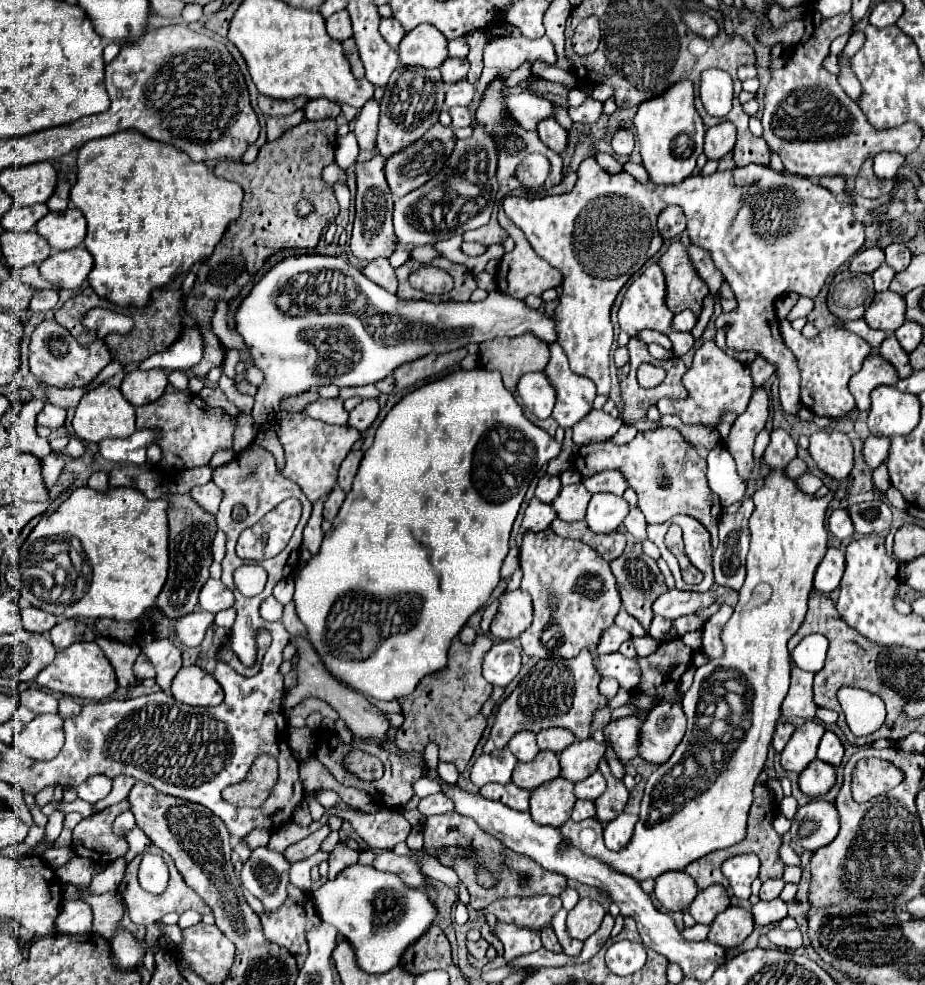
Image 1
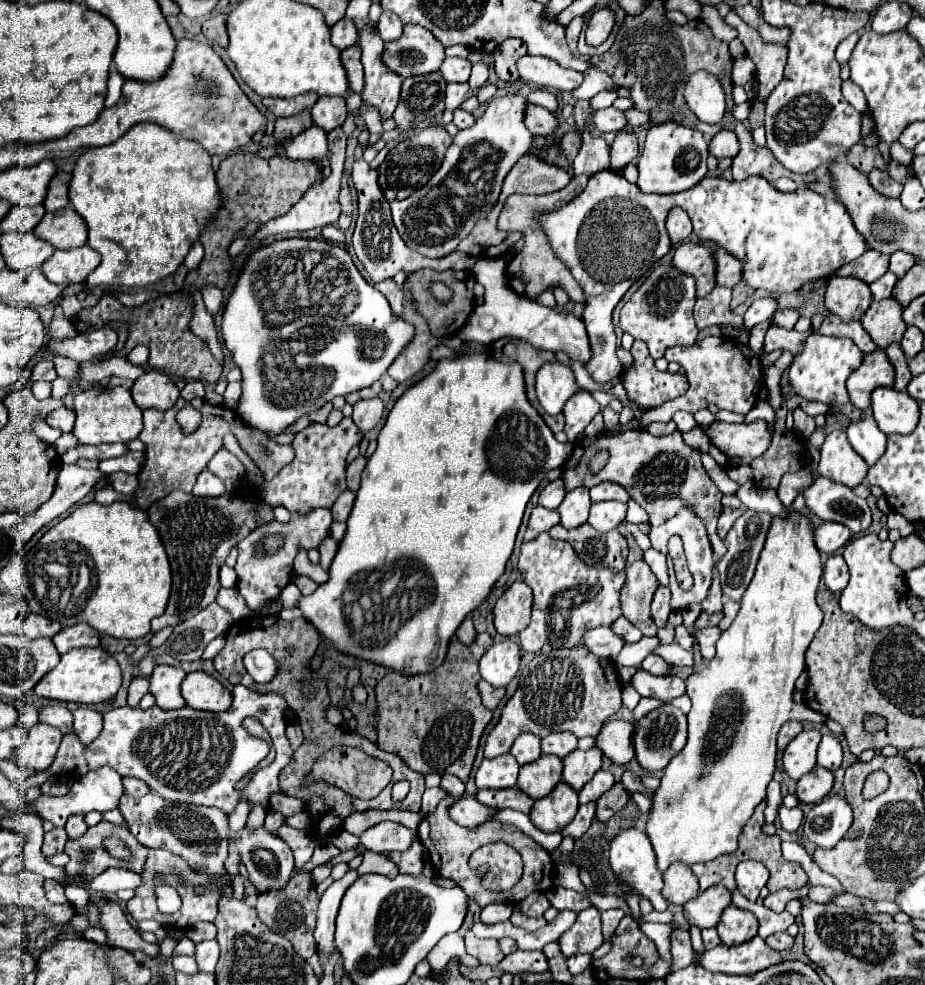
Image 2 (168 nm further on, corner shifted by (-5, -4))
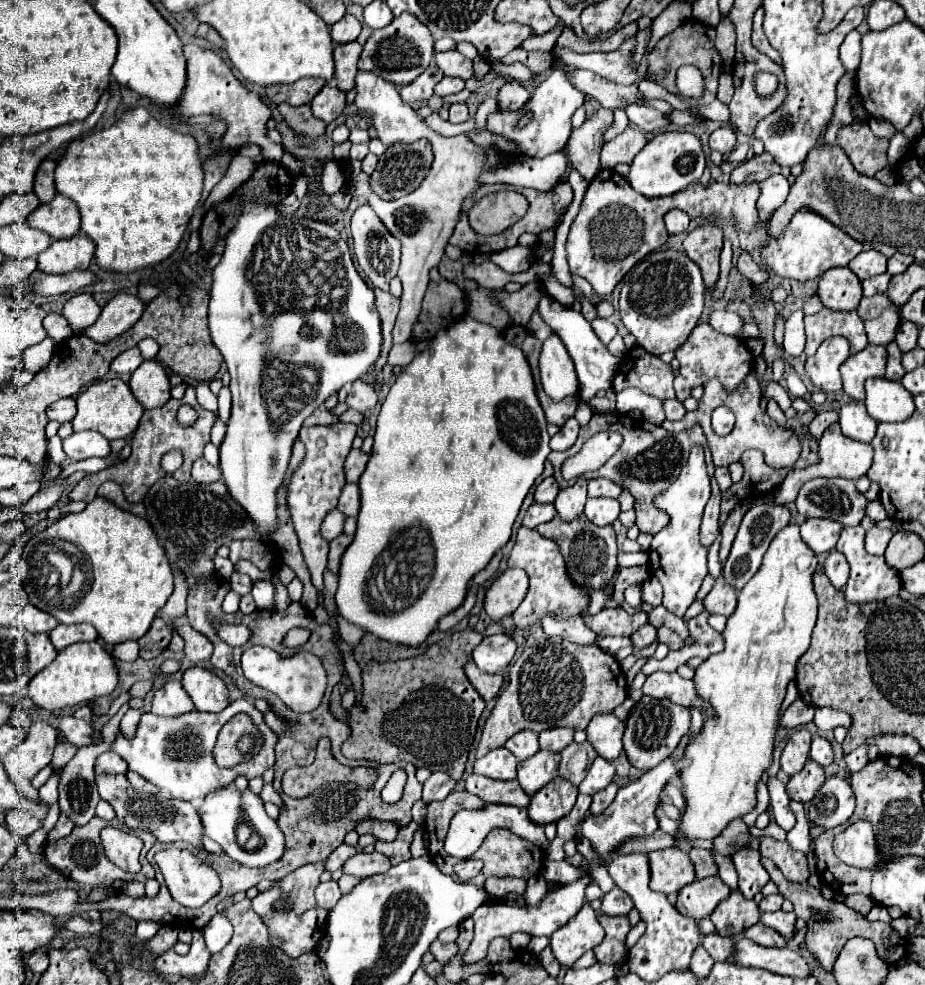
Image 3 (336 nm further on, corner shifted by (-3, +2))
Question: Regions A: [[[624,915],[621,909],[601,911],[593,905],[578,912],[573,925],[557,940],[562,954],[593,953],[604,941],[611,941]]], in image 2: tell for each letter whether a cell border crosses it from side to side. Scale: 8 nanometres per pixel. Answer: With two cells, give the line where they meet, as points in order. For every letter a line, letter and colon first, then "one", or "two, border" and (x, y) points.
A: two, border (601, 911), (600, 929), (604, 940)

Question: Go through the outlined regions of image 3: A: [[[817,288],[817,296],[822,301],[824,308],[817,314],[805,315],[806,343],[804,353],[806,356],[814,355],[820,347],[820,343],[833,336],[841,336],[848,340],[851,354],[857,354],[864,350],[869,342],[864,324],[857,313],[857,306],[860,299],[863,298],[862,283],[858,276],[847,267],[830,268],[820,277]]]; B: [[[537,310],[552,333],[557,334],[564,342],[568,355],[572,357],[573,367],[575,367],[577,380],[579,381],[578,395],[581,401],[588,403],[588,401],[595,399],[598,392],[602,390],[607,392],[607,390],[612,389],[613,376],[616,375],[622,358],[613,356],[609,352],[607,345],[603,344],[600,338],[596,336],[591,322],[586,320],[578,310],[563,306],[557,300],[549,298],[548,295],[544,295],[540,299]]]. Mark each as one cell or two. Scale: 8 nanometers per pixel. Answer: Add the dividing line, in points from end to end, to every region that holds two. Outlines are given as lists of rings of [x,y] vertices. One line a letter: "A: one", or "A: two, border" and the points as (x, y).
A: two, border (824, 307), (840, 310), (856, 309)
B: one

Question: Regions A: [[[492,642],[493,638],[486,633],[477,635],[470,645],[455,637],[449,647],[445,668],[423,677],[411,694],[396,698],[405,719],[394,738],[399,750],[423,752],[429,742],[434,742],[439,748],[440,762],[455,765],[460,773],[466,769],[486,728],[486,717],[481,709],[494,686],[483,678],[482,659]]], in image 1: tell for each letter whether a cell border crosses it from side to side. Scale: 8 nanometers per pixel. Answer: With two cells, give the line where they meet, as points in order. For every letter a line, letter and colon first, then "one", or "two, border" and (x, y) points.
A: one

